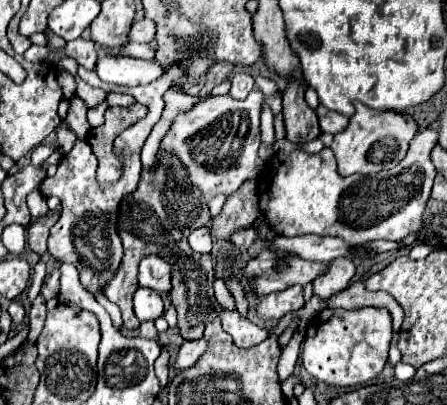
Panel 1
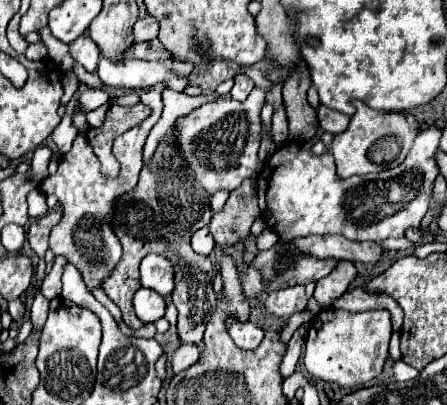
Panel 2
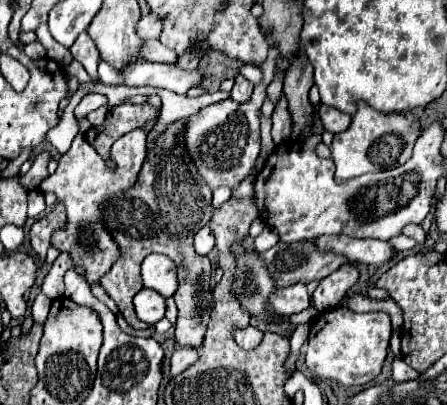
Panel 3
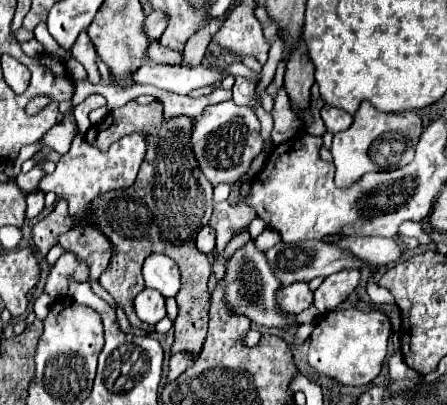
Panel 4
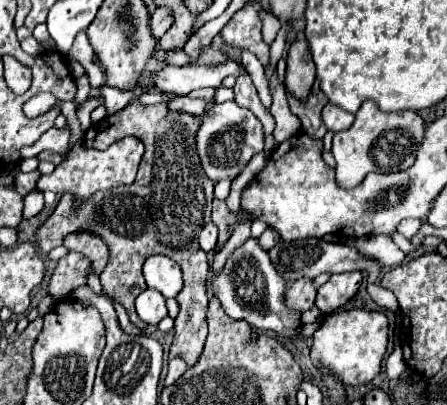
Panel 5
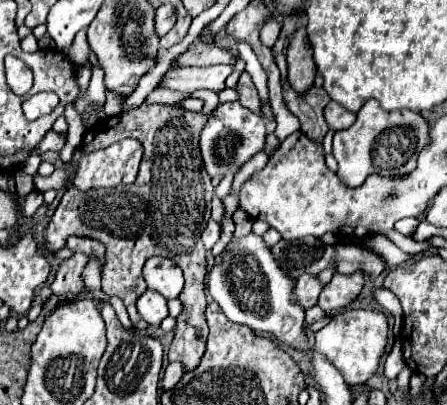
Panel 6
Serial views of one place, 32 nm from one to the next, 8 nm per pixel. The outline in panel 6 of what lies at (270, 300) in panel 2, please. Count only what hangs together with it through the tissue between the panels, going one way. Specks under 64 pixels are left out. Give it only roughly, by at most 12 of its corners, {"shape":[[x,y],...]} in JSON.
{"shape":[[302,274],[296,296],[304,308],[318,302],[324,284],[318,276]]}

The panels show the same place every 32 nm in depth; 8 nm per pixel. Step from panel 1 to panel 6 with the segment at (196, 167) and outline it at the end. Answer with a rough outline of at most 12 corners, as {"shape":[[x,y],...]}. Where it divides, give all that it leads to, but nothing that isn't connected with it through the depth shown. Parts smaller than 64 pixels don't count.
{"shape":[[220,104],[200,134],[206,172],[236,174],[266,144],[260,116]]}

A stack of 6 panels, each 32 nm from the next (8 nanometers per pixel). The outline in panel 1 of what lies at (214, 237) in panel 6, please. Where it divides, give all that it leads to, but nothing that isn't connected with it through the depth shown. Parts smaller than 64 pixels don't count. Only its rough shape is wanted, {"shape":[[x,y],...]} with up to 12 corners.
{"shape":[[208,228],[194,230],[188,236],[198,254],[212,250]]}

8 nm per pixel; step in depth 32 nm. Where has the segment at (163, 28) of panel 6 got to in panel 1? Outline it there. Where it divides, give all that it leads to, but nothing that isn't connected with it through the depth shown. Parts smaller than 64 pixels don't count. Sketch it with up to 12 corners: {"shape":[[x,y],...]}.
{"shape":[[142,18],[130,30],[132,42],[152,42],[156,24]]}

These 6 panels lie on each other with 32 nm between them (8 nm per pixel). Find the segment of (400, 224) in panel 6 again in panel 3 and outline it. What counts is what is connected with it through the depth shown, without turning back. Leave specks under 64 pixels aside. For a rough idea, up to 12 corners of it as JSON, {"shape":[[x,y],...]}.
{"shape":[[420,224],[404,227],[407,237],[419,244],[426,240],[426,232]]}

